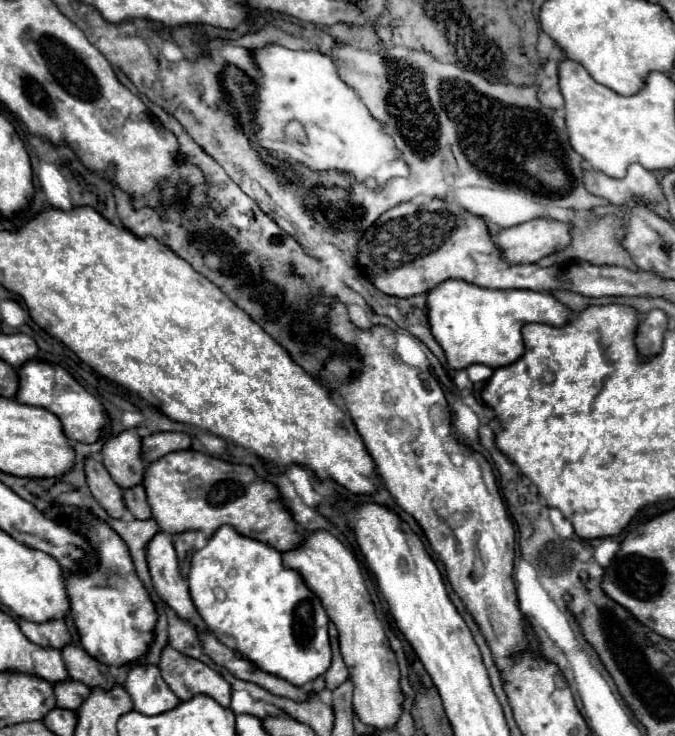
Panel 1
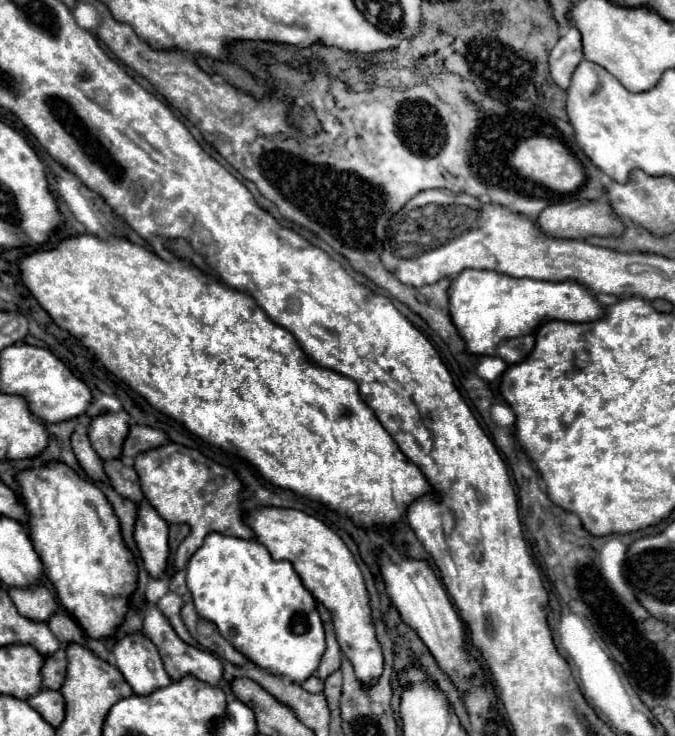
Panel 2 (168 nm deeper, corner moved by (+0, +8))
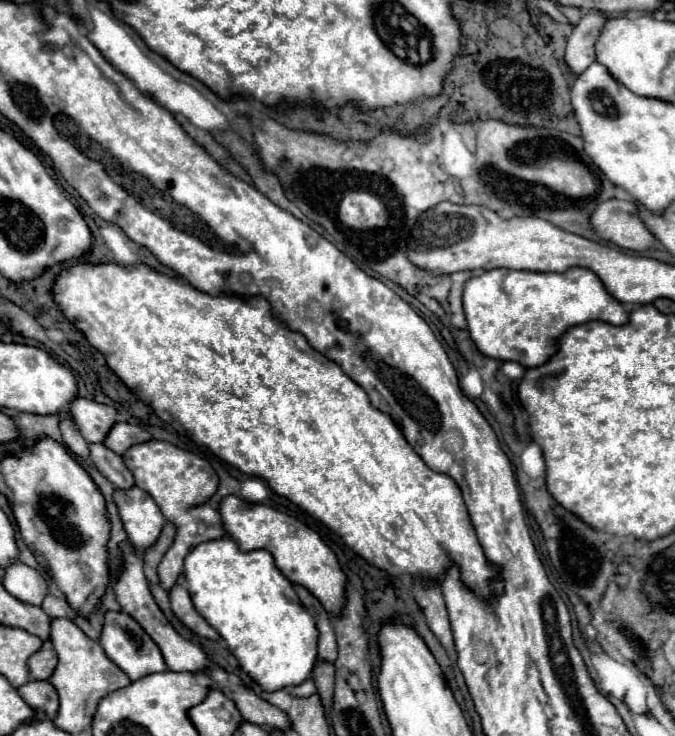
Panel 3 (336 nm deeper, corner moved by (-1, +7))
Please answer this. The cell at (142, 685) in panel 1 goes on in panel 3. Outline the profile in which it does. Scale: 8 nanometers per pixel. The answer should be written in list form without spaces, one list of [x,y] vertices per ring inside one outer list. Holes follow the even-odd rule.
[[[106,611],[104,613],[104,625],[100,633],[100,645],[106,651],[106,655],[130,677],[130,681],[136,681],[148,673],[160,673],[166,671],[164,657],[158,649],[158,645],[150,639],[150,635],[124,611]]]

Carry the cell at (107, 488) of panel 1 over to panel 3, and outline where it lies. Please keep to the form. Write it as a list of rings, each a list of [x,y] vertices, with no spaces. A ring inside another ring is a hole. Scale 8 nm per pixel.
[[[62,419],[62,421],[60,421],[60,433],[62,433],[62,439],[64,439],[66,447],[68,447],[74,455],[78,455],[78,457],[82,457],[82,459],[88,459],[88,457],[90,457],[88,443],[86,443],[84,437],[80,435],[80,431],[78,431],[78,427],[76,427],[76,423],[74,423],[72,419]]]

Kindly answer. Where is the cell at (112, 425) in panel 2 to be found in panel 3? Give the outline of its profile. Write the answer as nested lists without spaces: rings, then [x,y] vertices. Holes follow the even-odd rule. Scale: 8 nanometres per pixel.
[[[76,397],[70,403],[70,415],[88,443],[102,443],[110,427],[116,423],[114,407],[84,397]]]

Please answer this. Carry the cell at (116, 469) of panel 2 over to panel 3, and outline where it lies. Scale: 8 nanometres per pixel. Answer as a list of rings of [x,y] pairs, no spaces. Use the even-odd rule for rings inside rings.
[[[90,445],[90,459],[94,467],[116,487],[120,489],[130,489],[134,485],[134,477],[124,465],[122,457],[116,455],[114,451],[106,449],[104,445]]]

